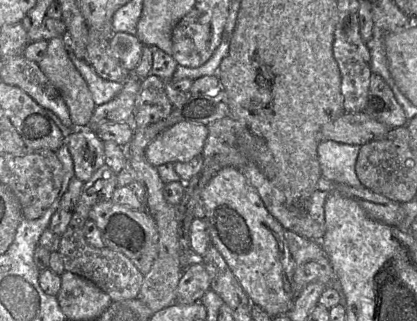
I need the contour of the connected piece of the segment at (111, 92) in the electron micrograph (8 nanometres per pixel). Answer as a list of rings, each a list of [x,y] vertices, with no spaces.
[[[72,51],[68,54],[73,65],[85,80],[96,106],[114,99],[122,90],[123,83],[106,80],[99,76],[85,60],[76,58]]]

